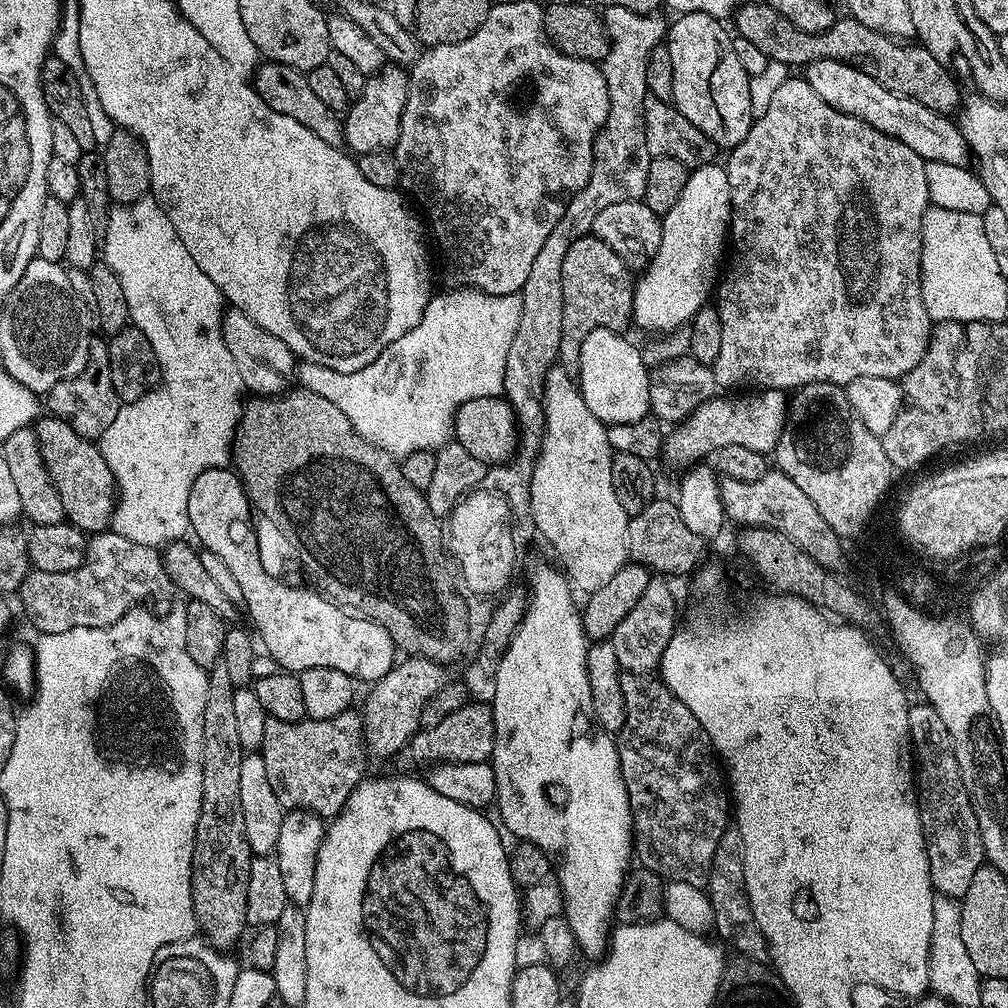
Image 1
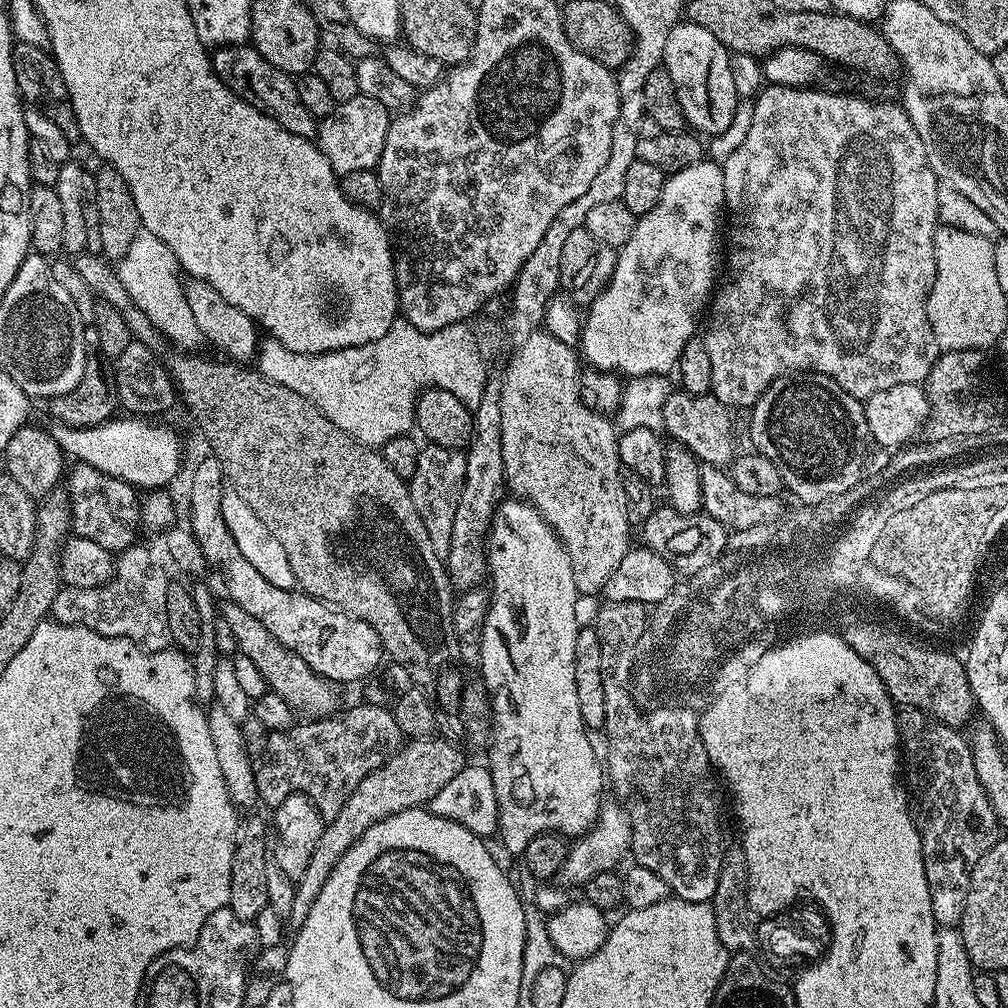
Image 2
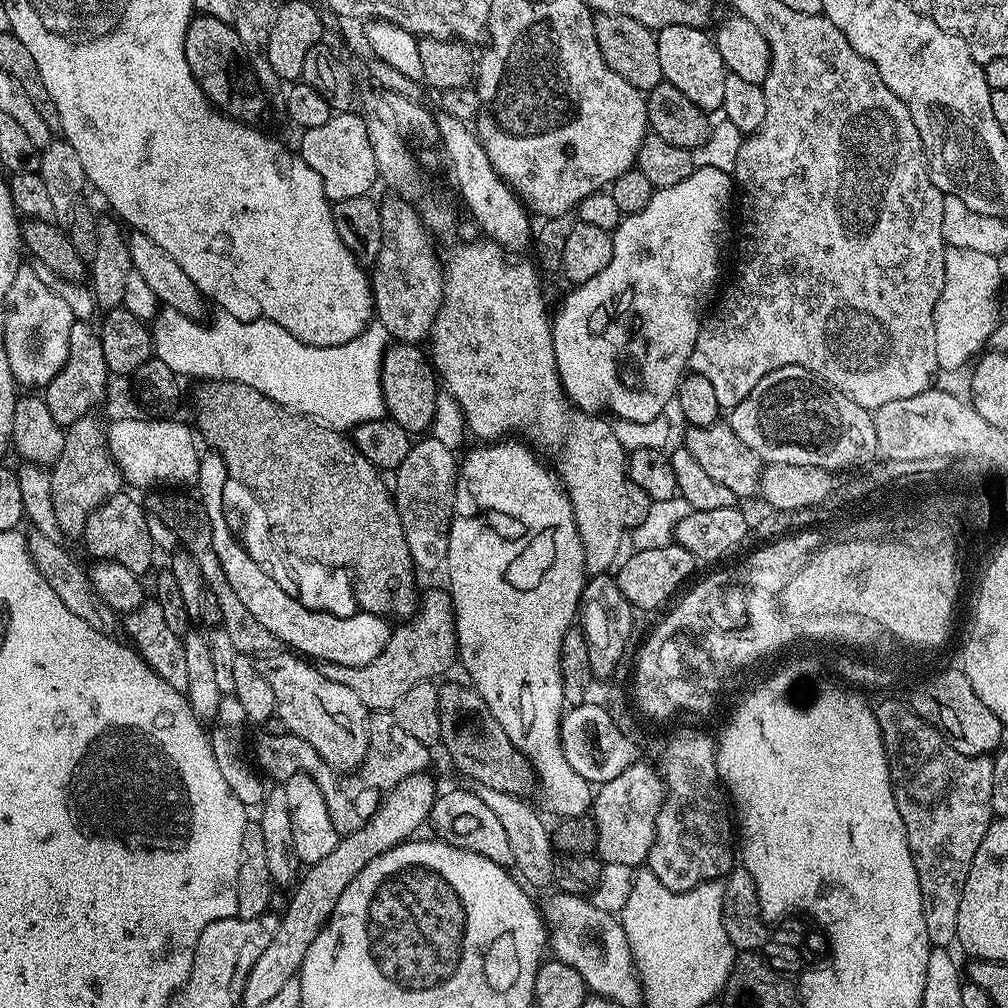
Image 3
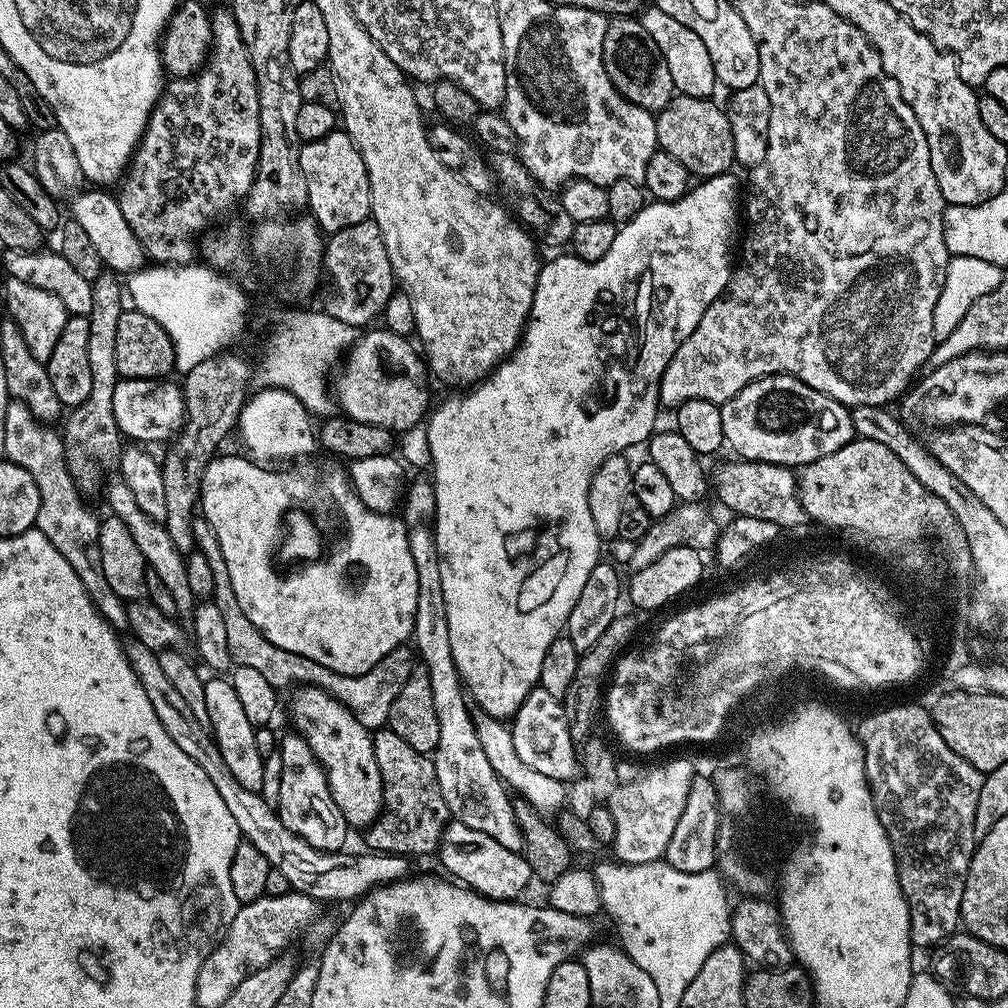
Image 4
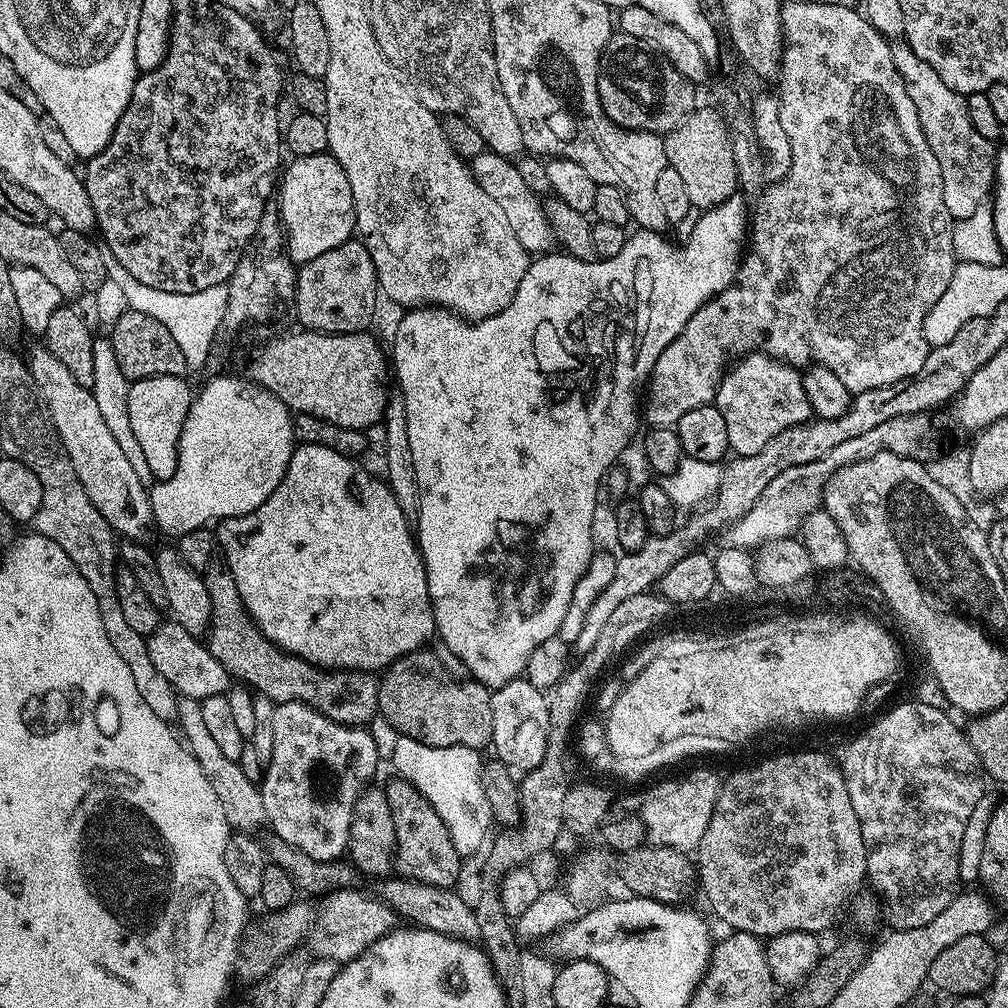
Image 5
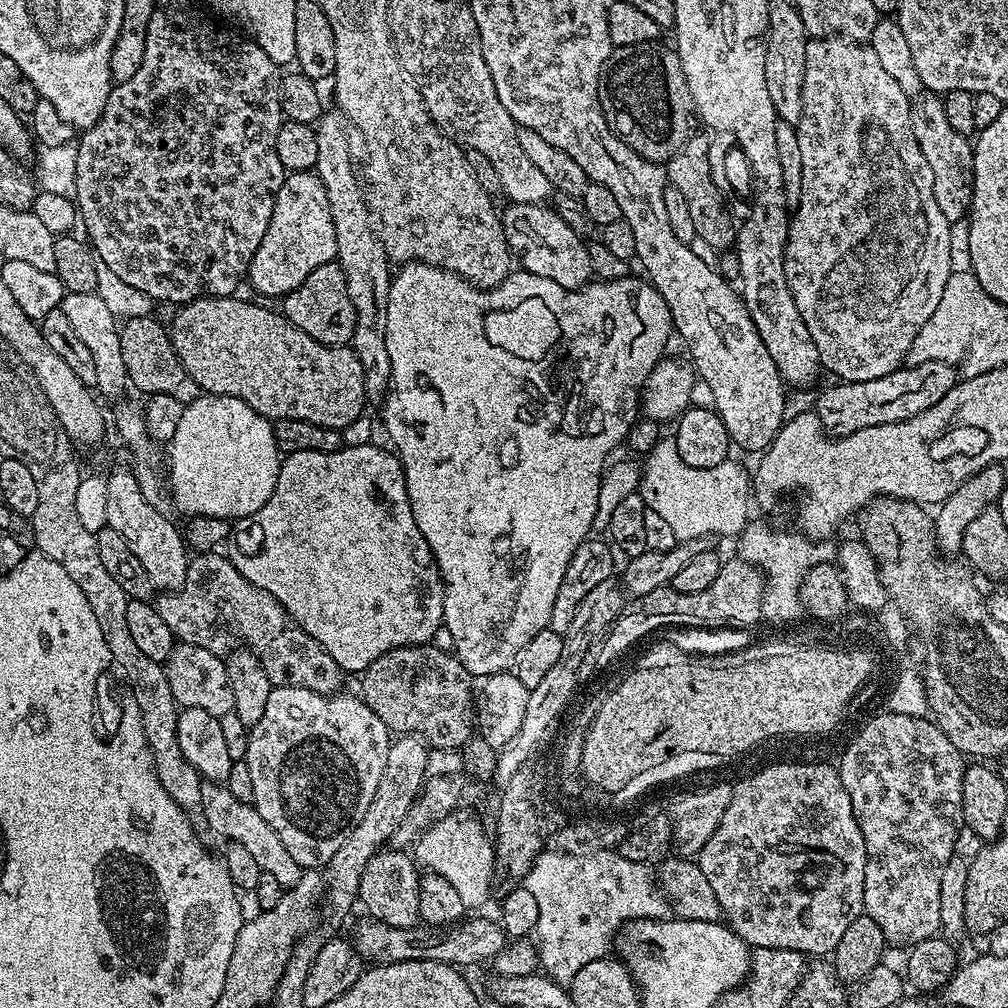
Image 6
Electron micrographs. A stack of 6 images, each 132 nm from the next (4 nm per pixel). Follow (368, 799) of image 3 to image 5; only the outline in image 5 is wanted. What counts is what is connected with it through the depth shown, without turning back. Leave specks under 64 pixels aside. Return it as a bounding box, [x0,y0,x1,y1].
[386,778,462,889]

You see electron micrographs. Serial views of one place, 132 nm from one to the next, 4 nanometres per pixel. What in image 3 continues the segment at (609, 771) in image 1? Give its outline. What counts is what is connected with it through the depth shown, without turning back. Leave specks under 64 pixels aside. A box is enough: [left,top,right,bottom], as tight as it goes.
[446,438,594,817]

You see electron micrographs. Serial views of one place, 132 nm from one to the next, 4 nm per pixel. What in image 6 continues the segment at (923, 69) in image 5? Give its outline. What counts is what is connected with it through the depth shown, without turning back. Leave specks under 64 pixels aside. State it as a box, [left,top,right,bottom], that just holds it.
[912,94,974,224]

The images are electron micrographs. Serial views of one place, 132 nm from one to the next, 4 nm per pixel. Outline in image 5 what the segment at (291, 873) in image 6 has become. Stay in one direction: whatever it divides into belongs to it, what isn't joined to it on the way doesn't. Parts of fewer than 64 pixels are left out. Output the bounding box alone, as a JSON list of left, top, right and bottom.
[176,696,265,833]

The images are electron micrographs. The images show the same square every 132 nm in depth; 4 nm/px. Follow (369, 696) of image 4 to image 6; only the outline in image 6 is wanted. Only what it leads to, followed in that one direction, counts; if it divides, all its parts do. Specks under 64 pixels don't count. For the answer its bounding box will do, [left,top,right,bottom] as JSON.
[154,551,346,694]

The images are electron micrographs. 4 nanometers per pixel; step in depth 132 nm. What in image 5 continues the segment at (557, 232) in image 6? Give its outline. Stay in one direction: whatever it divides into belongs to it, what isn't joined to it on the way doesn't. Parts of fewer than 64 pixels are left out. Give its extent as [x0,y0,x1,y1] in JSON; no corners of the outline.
[470,151,554,254]

